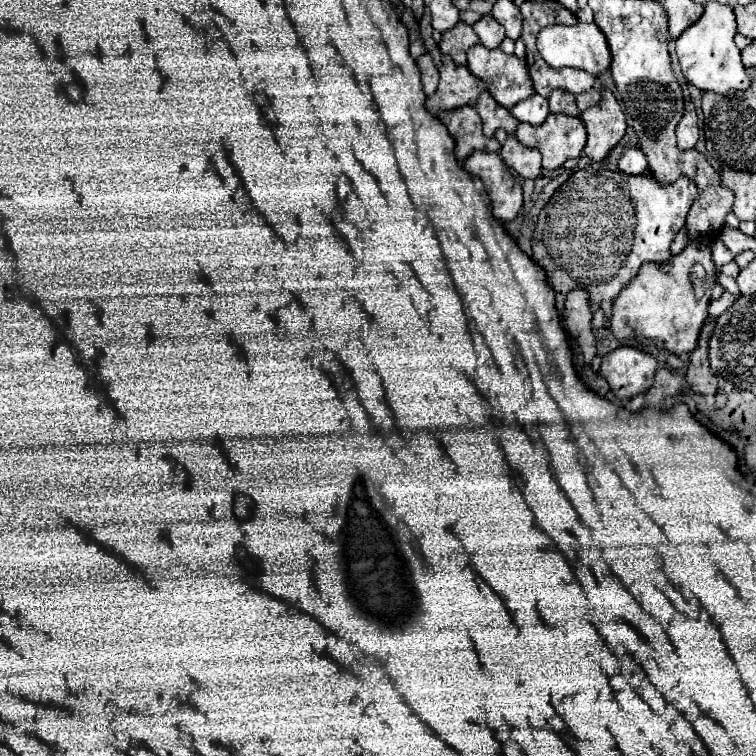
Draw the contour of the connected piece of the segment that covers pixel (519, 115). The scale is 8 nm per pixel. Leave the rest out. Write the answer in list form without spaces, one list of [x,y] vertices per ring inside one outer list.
[[[534,94],[534,96],[530,96],[528,100],[522,100],[520,104],[516,104],[516,106],[510,110],[510,114],[512,114],[518,122],[526,122],[526,124],[538,126],[538,124],[542,124],[542,122],[546,120],[546,116],[550,114],[550,112],[548,112],[548,100],[542,98],[542,96],[538,96],[538,94]]]

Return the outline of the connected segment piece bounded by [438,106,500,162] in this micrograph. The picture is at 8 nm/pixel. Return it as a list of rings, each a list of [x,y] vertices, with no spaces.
[[[464,106],[450,112],[440,112],[438,118],[448,128],[450,136],[456,142],[454,154],[458,162],[464,162],[472,152],[498,152],[500,144],[496,138],[486,138],[482,134],[482,120],[474,106]]]

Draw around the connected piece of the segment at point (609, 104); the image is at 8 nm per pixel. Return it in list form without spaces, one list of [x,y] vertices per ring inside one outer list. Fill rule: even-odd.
[[[606,88],[600,90],[600,94],[600,102],[582,114],[588,130],[588,144],[584,154],[594,162],[602,162],[626,132],[626,118],[614,94]]]

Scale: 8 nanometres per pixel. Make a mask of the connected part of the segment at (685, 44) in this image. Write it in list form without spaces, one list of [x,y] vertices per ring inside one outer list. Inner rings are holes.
[[[708,2],[704,6],[702,18],[684,30],[676,40],[676,54],[682,68],[682,74],[688,84],[696,86],[702,92],[728,94],[730,90],[748,90],[748,74],[740,60],[740,50],[734,44],[736,34],[736,16],[730,6]]]

